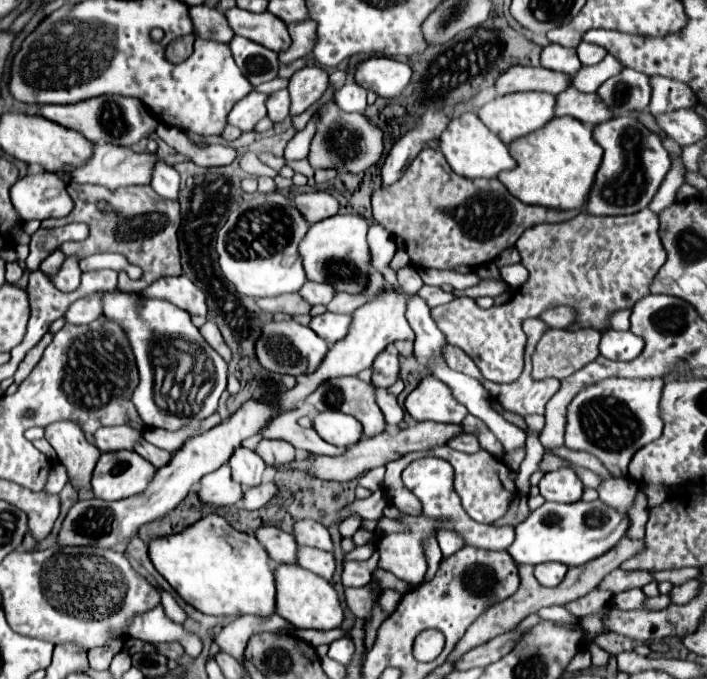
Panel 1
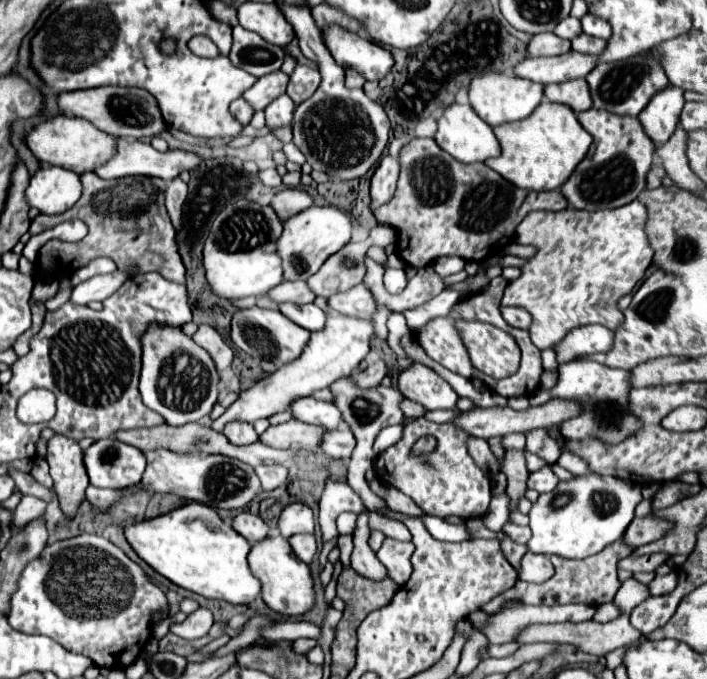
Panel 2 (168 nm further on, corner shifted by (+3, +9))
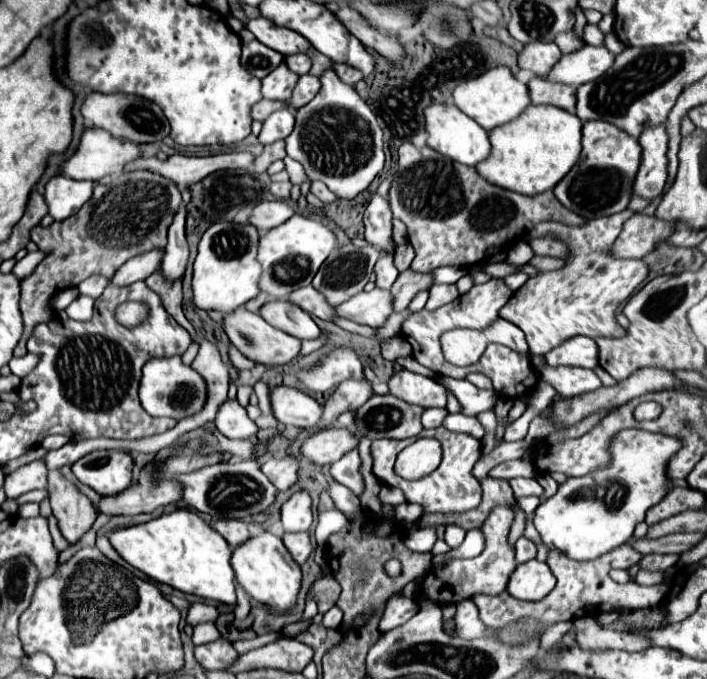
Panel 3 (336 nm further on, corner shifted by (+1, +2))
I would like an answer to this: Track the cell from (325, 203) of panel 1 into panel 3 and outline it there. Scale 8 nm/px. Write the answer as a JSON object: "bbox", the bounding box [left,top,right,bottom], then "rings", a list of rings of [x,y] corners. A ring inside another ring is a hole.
{"bbox":[249,201,295,233],"rings":[[[263,201],[253,209],[249,223],[255,225],[261,233],[265,233],[265,231],[285,223],[293,215],[295,215],[295,209],[287,201]]]}

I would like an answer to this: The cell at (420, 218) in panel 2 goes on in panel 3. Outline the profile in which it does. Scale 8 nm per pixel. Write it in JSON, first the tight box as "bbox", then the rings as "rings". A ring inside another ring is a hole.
{"bbox":[389,143,585,273],"rings":[[[403,143],[399,147],[399,167],[397,167],[397,175],[393,177],[393,185],[389,189],[389,203],[391,203],[393,217],[407,225],[407,237],[415,249],[415,259],[411,263],[411,269],[419,273],[431,273],[433,269],[443,265],[465,267],[465,265],[483,263],[489,249],[511,245],[517,235],[523,237],[539,221],[561,221],[567,225],[581,225],[585,221],[577,213],[565,209],[551,191],[527,197],[527,195],[491,185],[477,173],[475,167],[461,165],[433,151],[431,147],[415,147],[413,143]]]}

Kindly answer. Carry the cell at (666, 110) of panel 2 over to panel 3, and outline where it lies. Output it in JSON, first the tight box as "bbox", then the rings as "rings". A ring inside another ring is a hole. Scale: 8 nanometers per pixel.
{"bbox":[635,123,669,199],"rings":[[[667,123],[651,125],[639,137],[643,155],[641,155],[641,167],[635,179],[635,193],[645,199],[655,199],[665,189],[667,165],[669,165],[667,143],[669,143]]]}

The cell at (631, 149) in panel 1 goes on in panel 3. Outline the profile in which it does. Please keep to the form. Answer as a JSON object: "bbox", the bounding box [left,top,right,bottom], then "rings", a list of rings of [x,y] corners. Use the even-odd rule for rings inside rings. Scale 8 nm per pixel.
{"bbox":[553,121,641,219],"rings":[[[607,121],[583,123],[583,151],[579,163],[553,189],[555,197],[573,213],[597,219],[627,209],[633,195],[633,181],[641,165],[641,145],[623,129]]]}

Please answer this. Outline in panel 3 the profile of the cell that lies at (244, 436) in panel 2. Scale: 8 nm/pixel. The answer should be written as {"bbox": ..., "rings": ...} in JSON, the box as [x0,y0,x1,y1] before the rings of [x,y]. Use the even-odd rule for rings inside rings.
{"bbox":[215,399,259,439],"rings":[[[227,399],[221,405],[215,417],[215,427],[227,439],[255,439],[259,431],[259,427],[247,417],[247,411],[237,401],[231,399]]]}

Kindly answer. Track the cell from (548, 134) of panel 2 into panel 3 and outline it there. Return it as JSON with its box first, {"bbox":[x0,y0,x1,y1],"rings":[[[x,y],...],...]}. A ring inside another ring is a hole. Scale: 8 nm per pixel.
{"bbox":[477,105,581,195],"rings":[[[529,105],[515,121],[489,131],[489,141],[493,147],[491,155],[477,165],[481,177],[521,195],[537,195],[553,189],[579,161],[581,121],[559,107]]]}

